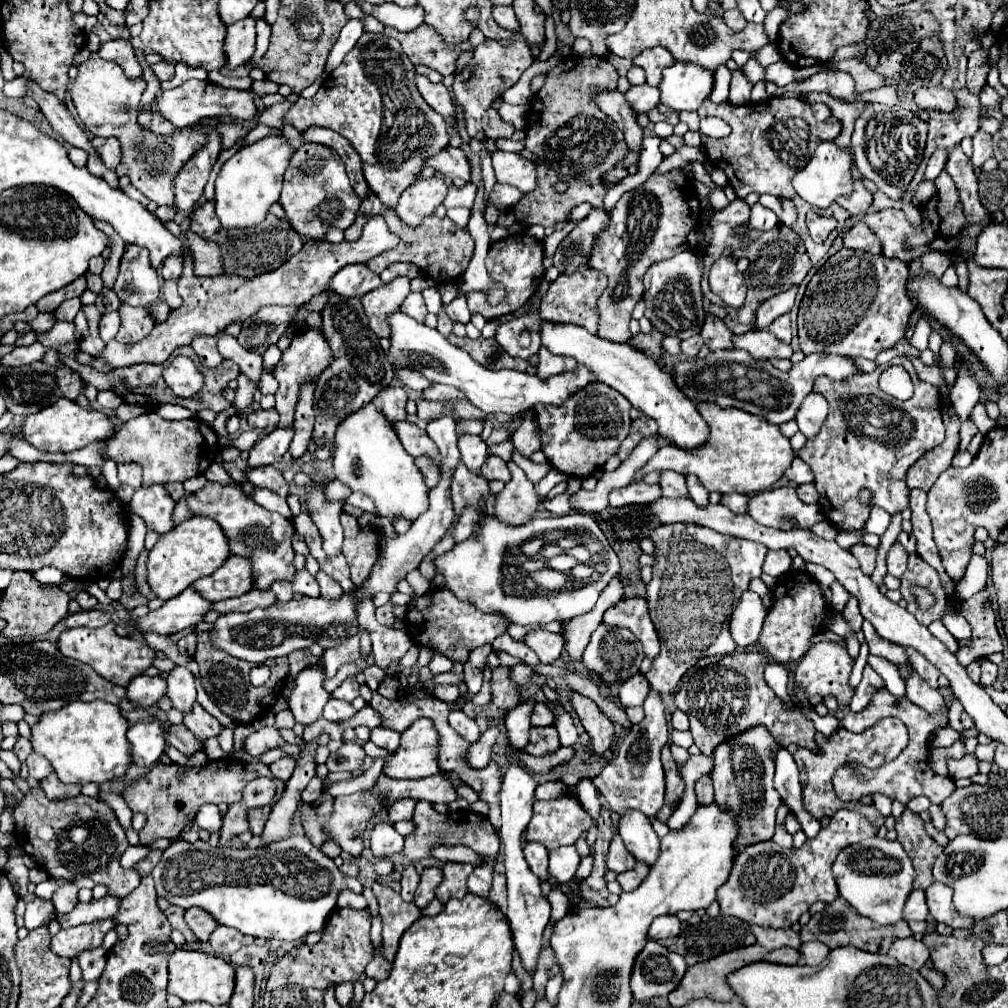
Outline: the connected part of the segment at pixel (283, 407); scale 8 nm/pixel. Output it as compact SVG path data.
M307 327L295 333L295 337L291 339L291 345L283 351L281 361L275 365L273 369L273 377L279 381L279 389L275 393L277 405L275 409L281 415L279 425L291 425L293 415L295 415L295 405L299 401L299 385L303 385L303 381L309 381L311 377L321 375L321 371L331 363L331 349L323 337L323 333L315 327Z

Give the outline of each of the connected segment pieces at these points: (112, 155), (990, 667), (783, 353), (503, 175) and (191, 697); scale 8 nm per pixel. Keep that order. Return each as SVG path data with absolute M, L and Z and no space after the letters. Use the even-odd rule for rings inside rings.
M93 137L91 139L91 145L93 149L99 153L103 165L107 169L115 169L119 165L119 157L121 157L121 151L119 151L119 141L115 137Z
M985 659L981 665L981 685L993 685L997 681L997 665L993 665L989 659Z
M757 329L751 333L743 333L743 335L735 335L733 337L735 347L745 349L751 353L751 357L757 357L761 361L769 361L769 359L785 359L791 357L791 345L781 343L775 335L771 335L767 329Z
M493 151L491 159L493 159L497 183L513 185L521 193L529 193L535 189L537 171L529 159L523 159L517 153L505 153L505 151Z
M175 665L169 671L169 675L167 675L167 697L171 699L173 707L177 707L183 713L187 713L191 709L191 705L197 699L195 679L193 679L191 671L183 669L181 665Z

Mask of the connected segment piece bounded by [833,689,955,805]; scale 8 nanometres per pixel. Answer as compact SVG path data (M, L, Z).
M879 689L873 695L873 699L869 701L867 709L859 711L859 713L847 713L843 717L843 721L841 721L841 725L847 731L851 731L851 733L861 733L867 727L871 727L873 723L877 723L879 719L887 717L887 715L895 715L895 717L903 719L907 729L909 729L909 745L905 747L905 751L897 759L893 759L891 763L881 765L875 771L869 771L865 765L859 765L859 763L847 763L847 765L839 767L835 777L833 777L833 787L835 787L837 797L843 799L843 801L853 801L853 799L863 797L863 795L883 793L889 799L901 801L903 805L907 805L909 799L913 799L917 795L927 795L933 803L941 803L943 799L947 799L953 793L955 783L951 781L951 777L941 777L941 775L937 775L937 773L933 773L929 769L929 765L927 765L927 751L929 751L929 737L939 727L948 725L948 712L949 708L945 706L935 715L929 715L923 713L923 709L919 709L917 705L911 705L911 701L907 697L895 697L887 689Z

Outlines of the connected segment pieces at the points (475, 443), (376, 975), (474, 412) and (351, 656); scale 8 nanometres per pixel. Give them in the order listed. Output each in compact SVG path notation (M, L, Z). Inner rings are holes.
M459 435L459 451L463 455L463 463L469 467L469 471L477 473L481 471L483 459L487 457L487 447L485 441L479 435Z
M379 947L377 953L375 953L375 957L371 959L371 963L367 965L365 973L367 973L367 977L383 981L389 975L389 971L391 971L391 963L387 963L387 959L383 957L383 947Z
M457 403L455 415L457 415L457 419L485 419L485 413L471 403Z
M349 637L343 641L343 645L335 649L325 649L323 653L323 663L325 663L325 677L335 677L339 667L347 663L355 663L359 659L359 637Z

